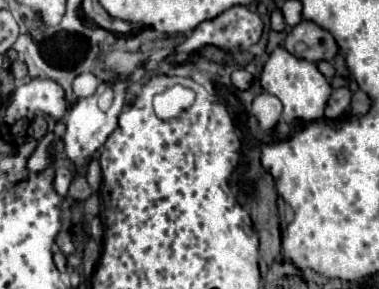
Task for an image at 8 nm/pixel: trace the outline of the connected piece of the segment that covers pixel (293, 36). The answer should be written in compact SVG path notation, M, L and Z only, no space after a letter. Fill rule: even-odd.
M301 21L297 27L293 27L293 31L287 35L285 39L285 49L289 53L293 53L295 57L299 59L307 59L307 61L331 61L337 51L339 51L339 45L335 41L335 37L319 27L317 23L313 21ZM297 43L305 43L309 49L297 53Z

